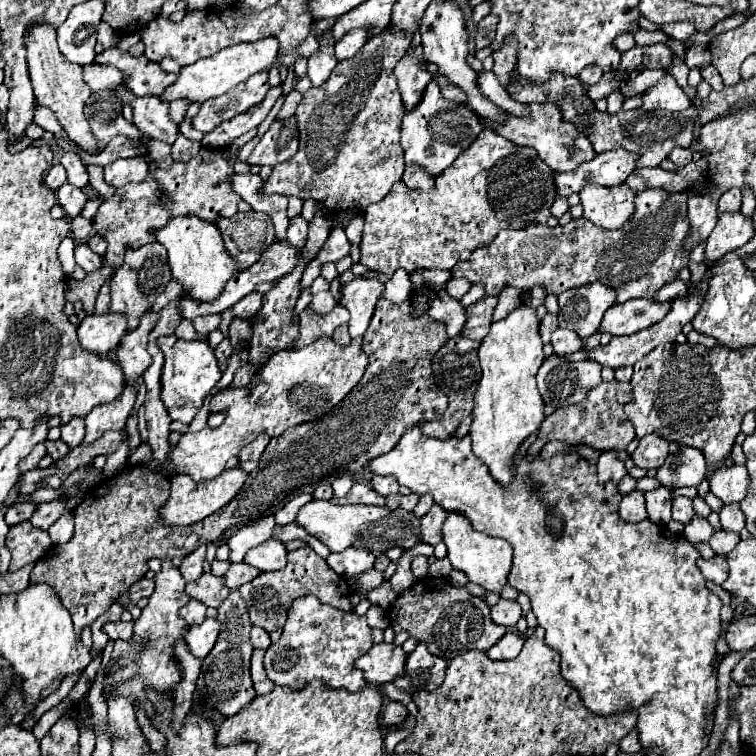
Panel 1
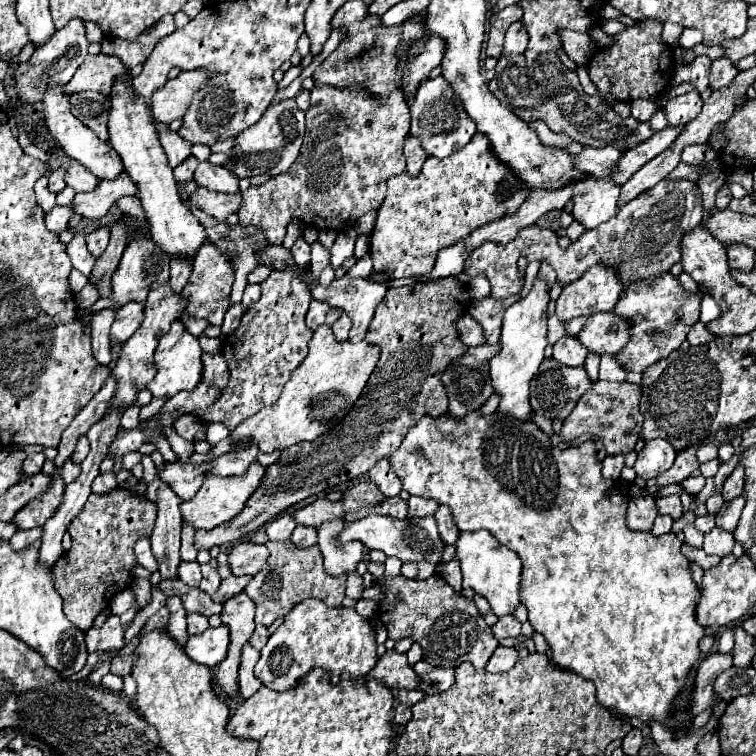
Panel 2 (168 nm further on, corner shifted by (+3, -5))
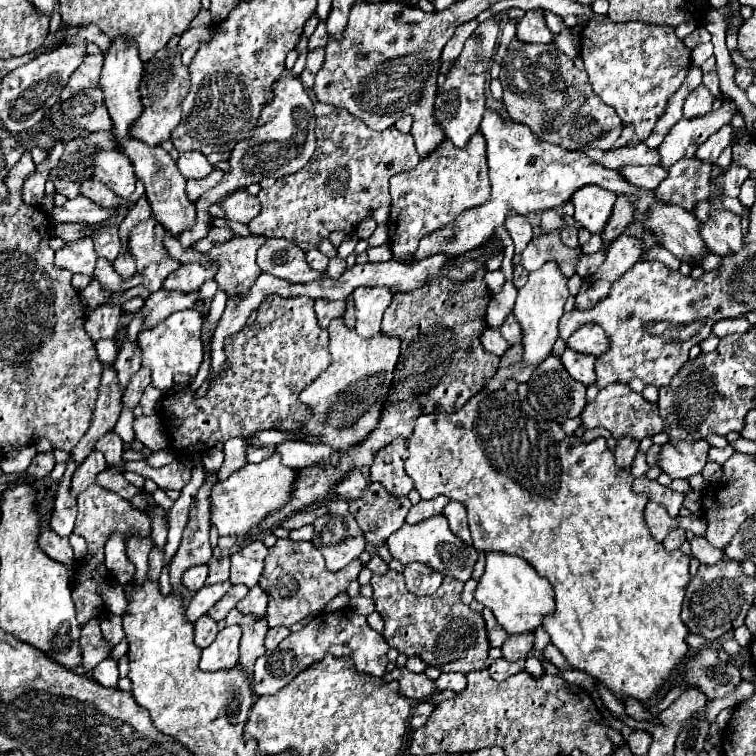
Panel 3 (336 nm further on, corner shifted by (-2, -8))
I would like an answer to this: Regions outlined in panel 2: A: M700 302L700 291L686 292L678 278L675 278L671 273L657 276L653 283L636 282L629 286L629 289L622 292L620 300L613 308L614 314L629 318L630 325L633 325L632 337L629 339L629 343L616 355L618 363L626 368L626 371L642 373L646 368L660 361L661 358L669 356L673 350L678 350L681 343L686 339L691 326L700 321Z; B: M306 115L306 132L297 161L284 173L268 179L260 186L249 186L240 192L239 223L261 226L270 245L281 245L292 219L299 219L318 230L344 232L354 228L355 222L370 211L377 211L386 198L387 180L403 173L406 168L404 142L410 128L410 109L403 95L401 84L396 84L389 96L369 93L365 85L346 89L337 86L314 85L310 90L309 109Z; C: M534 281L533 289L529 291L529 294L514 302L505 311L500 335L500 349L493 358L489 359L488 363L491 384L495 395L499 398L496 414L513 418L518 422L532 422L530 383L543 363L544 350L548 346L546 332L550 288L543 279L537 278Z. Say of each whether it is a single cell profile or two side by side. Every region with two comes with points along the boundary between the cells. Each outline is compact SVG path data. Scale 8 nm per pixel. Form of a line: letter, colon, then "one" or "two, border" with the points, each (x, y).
A: one
B: one
C: one

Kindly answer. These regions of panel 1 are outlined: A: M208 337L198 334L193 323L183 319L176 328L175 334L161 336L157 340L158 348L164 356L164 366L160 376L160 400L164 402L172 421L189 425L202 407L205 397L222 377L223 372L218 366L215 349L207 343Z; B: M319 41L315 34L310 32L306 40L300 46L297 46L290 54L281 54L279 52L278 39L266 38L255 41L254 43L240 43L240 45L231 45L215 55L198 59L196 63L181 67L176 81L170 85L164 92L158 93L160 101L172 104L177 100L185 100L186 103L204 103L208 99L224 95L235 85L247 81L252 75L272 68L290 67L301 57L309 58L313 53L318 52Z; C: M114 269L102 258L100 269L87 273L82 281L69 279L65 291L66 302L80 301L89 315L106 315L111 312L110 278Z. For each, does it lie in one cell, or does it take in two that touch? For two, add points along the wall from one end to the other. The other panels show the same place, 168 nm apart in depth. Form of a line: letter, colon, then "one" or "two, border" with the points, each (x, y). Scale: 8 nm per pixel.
A: two, border (175, 333), (178, 337), (189, 340), (200, 339), (206, 342)
B: one
C: two, border (109, 279), (97, 292), (92, 307), (93, 314)

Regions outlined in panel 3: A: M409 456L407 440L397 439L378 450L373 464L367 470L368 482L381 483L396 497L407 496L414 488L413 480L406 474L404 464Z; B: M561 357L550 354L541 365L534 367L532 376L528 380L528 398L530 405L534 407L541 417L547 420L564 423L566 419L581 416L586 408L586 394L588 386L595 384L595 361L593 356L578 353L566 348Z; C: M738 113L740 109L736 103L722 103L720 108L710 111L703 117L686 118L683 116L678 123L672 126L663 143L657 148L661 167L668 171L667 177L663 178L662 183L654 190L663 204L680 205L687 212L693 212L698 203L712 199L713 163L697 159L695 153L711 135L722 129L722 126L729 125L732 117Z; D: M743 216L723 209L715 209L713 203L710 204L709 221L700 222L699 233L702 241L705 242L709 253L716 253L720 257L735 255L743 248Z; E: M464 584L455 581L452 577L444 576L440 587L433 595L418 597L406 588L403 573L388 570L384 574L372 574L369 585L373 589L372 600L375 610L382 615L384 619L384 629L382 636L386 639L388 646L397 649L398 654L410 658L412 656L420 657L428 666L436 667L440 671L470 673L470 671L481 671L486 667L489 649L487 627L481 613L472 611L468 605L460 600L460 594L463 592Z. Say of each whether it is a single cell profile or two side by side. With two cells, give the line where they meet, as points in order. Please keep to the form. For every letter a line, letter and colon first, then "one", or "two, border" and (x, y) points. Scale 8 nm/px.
A: one
B: two, border (559, 357), (559, 361), (568, 374), (586, 388)
C: two, border (694, 156), (676, 160), (668, 170)
D: one
E: one

